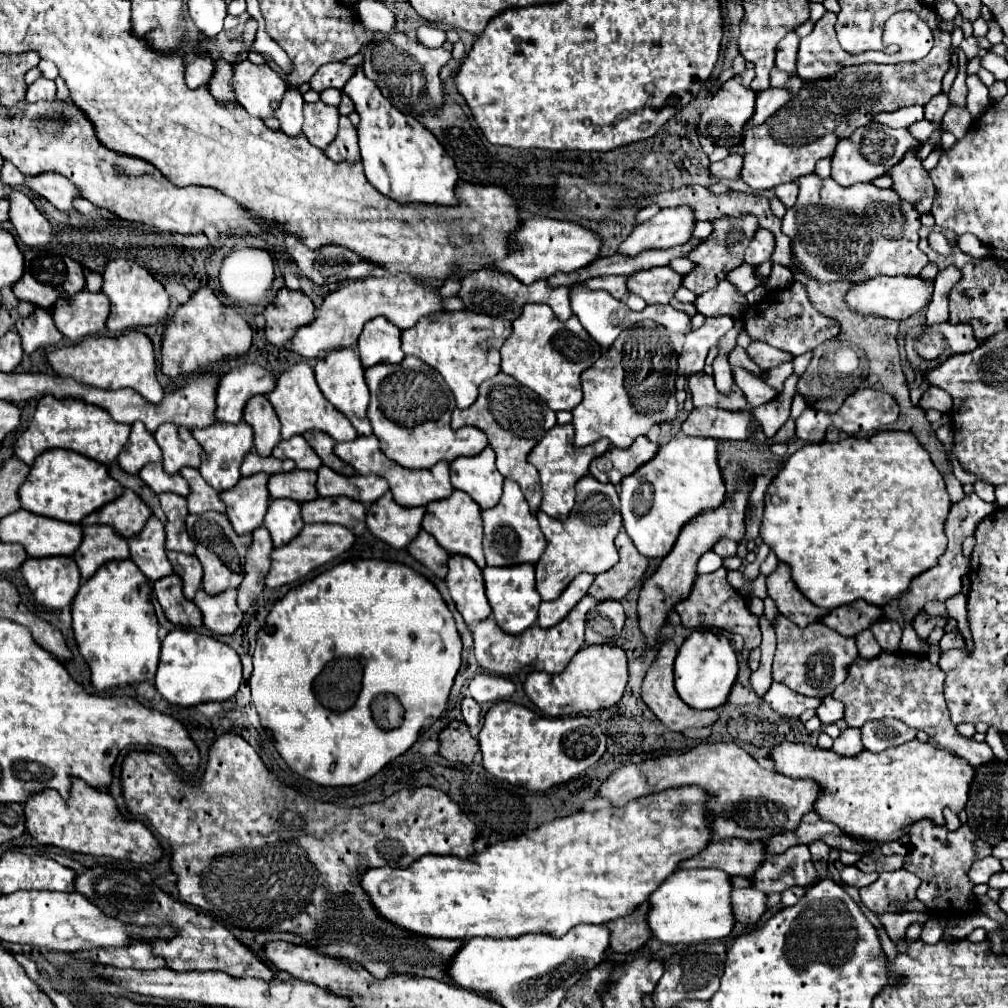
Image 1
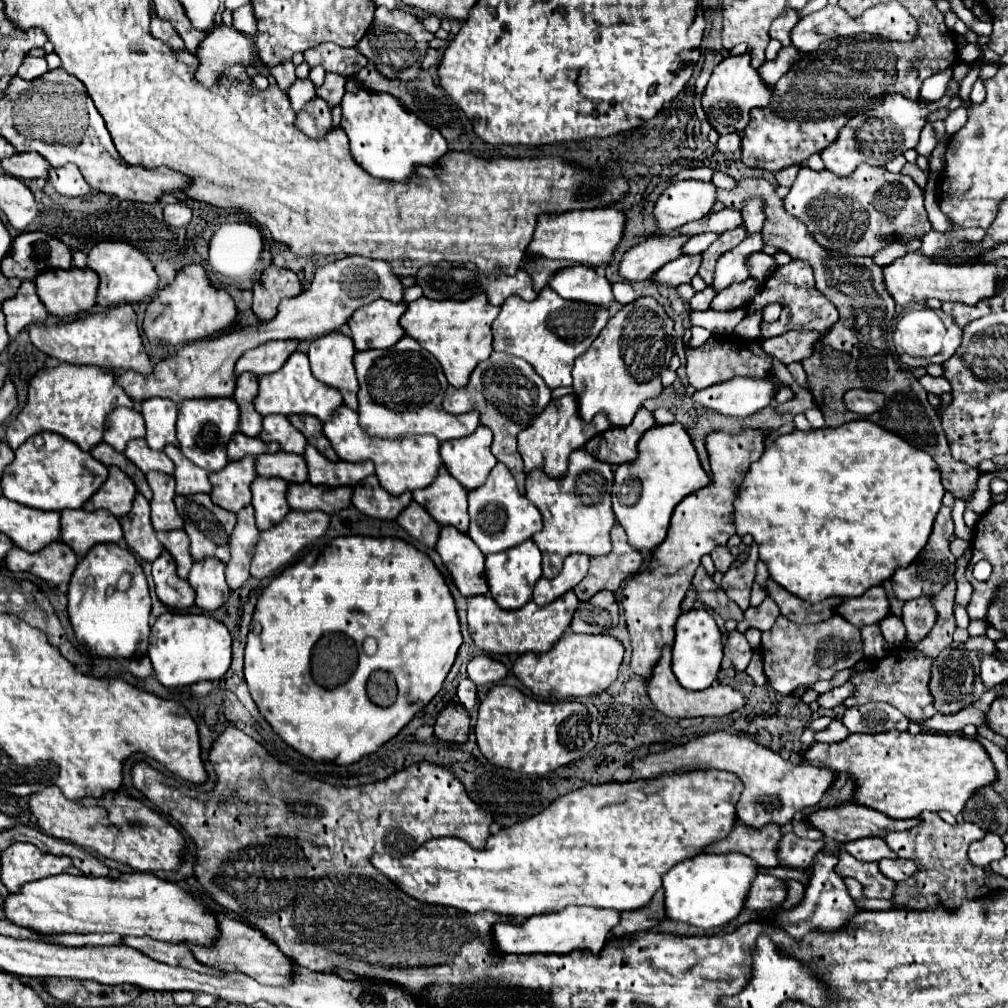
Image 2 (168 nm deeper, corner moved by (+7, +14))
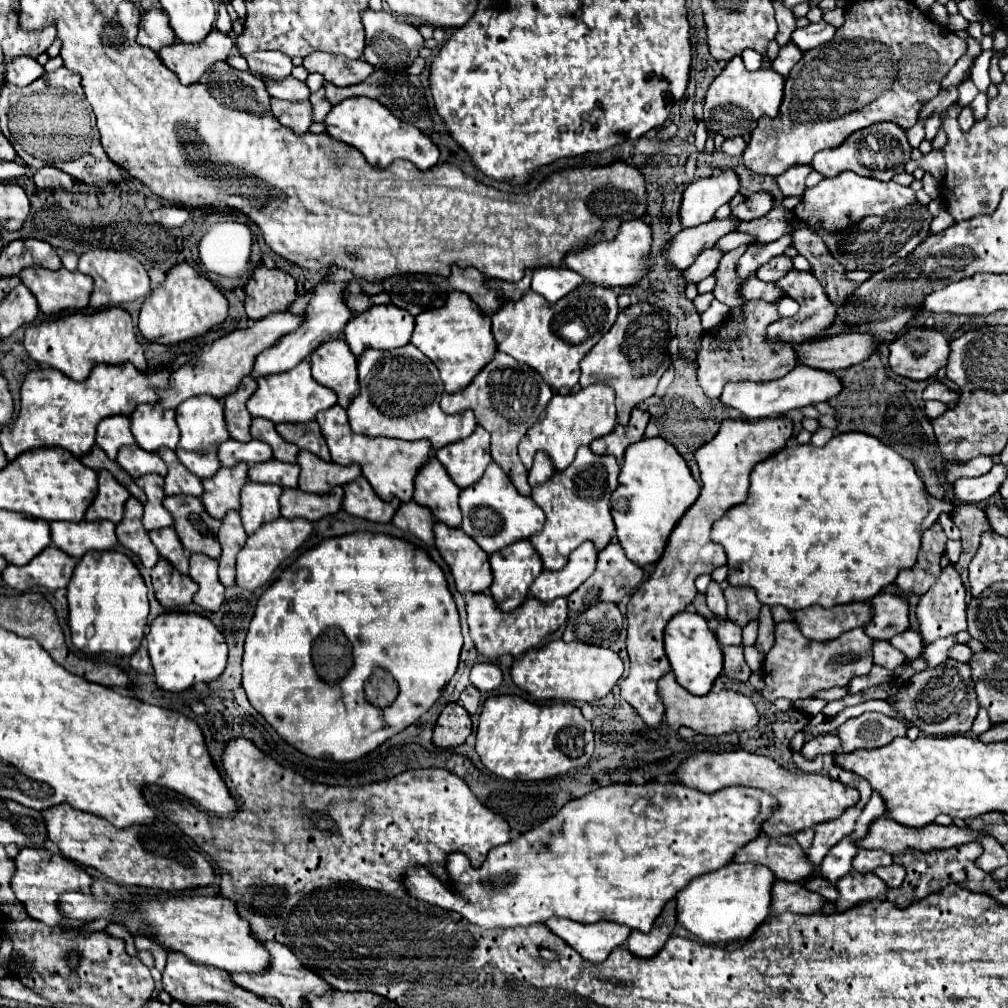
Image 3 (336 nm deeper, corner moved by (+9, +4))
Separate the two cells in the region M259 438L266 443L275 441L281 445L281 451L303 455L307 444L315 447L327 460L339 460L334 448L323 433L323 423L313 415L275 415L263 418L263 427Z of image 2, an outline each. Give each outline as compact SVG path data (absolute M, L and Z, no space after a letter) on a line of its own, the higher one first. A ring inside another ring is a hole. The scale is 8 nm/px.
M284 415L266 416L259 438L266 443L275 441L281 445L281 451L303 455L307 447L307 439L294 428Z
M288 415L288 421L292 426L298 429L307 439L307 444L315 447L321 455L324 455L327 460L337 462L339 460L334 448L331 447L328 438L323 433L323 423L313 415Z

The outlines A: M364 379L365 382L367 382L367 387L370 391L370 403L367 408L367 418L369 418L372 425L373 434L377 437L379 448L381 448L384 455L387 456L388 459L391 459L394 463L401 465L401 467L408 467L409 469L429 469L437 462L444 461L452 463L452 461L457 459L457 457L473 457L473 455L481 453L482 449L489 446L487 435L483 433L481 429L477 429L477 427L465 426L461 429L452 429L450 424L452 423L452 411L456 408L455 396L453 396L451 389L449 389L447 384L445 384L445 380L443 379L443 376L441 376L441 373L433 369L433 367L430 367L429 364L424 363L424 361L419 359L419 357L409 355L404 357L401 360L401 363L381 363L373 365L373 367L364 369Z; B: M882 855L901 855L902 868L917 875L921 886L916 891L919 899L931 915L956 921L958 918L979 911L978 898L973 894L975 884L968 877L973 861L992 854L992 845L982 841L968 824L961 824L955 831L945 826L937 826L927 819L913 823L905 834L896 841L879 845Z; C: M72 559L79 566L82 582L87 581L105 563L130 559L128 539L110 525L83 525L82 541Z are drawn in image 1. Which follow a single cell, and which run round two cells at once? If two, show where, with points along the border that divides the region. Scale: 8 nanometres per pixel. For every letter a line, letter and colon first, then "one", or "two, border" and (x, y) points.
A: one
B: one
C: one

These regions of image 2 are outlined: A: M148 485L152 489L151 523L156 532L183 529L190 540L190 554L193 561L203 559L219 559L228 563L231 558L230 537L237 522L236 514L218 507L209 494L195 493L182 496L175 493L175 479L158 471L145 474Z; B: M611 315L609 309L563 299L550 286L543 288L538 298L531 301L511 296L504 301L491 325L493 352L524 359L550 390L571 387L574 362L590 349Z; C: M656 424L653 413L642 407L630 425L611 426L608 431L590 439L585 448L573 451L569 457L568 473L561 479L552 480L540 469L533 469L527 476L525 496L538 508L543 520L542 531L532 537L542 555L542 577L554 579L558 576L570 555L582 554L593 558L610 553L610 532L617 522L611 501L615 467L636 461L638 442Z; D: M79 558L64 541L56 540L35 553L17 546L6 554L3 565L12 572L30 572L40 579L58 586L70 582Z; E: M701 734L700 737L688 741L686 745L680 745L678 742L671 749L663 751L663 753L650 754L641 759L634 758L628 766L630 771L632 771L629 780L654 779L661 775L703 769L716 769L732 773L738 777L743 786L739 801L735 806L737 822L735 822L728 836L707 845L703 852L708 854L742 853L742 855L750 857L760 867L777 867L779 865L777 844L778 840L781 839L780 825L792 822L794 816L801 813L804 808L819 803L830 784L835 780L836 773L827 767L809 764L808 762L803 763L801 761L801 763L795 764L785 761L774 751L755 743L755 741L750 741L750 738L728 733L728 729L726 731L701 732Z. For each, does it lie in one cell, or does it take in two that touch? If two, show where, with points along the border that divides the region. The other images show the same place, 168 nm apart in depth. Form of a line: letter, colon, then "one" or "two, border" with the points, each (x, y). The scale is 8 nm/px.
A: two, border (177, 494), (173, 498), (173, 502), (177, 513), (182, 519), (183, 528)
B: one
C: two, border (584, 449), (598, 460), (611, 464), (614, 467)
D: one
E: two, border (737, 822), (755, 827), (767, 822), (773, 822), (779, 826)

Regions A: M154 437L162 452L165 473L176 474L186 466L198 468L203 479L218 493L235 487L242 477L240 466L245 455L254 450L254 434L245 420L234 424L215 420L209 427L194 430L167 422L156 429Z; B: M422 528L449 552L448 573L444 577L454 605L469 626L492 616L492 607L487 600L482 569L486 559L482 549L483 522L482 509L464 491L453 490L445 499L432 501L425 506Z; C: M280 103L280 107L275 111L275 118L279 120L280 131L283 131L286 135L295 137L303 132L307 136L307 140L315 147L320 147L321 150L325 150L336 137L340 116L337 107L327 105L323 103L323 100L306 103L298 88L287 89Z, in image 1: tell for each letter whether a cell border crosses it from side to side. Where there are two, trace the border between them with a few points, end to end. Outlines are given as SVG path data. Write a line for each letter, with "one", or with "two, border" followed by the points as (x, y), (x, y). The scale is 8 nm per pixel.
A: two, border (191, 430), (192, 436), (201, 447), (198, 468)
B: two, border (450, 554), (465, 554), (481, 569)
C: two, border (305, 102), (302, 106), (302, 131)

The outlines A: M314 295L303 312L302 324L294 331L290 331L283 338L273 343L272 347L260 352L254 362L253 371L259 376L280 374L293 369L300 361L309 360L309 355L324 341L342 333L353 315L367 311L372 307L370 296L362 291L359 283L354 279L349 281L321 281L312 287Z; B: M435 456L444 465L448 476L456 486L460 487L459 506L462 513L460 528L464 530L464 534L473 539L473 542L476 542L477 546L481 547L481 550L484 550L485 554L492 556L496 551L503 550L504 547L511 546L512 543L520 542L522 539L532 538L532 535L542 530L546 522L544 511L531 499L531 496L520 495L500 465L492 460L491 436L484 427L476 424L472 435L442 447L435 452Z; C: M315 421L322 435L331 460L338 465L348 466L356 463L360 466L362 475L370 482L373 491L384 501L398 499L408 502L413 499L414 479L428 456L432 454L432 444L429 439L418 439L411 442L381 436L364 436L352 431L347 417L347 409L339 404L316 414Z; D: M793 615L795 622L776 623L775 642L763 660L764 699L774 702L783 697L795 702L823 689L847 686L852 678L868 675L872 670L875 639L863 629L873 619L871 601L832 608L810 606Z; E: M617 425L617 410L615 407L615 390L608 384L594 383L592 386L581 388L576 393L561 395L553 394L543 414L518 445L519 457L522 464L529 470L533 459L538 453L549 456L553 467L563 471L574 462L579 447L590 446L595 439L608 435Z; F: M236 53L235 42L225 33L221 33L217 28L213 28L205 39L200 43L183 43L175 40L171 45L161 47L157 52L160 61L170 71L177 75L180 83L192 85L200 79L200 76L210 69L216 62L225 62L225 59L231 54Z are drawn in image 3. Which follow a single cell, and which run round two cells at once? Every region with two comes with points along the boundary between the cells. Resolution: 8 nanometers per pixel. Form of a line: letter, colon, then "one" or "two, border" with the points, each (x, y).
A: two, border (349, 282), (342, 295), (344, 302), (353, 314)
B: two, border (492, 460), (485, 467), (478, 480), (461, 490)
C: one
D: two, border (795, 621), (807, 637), (816, 641), (831, 640), (857, 626), (862, 628)
E: one
F: one

